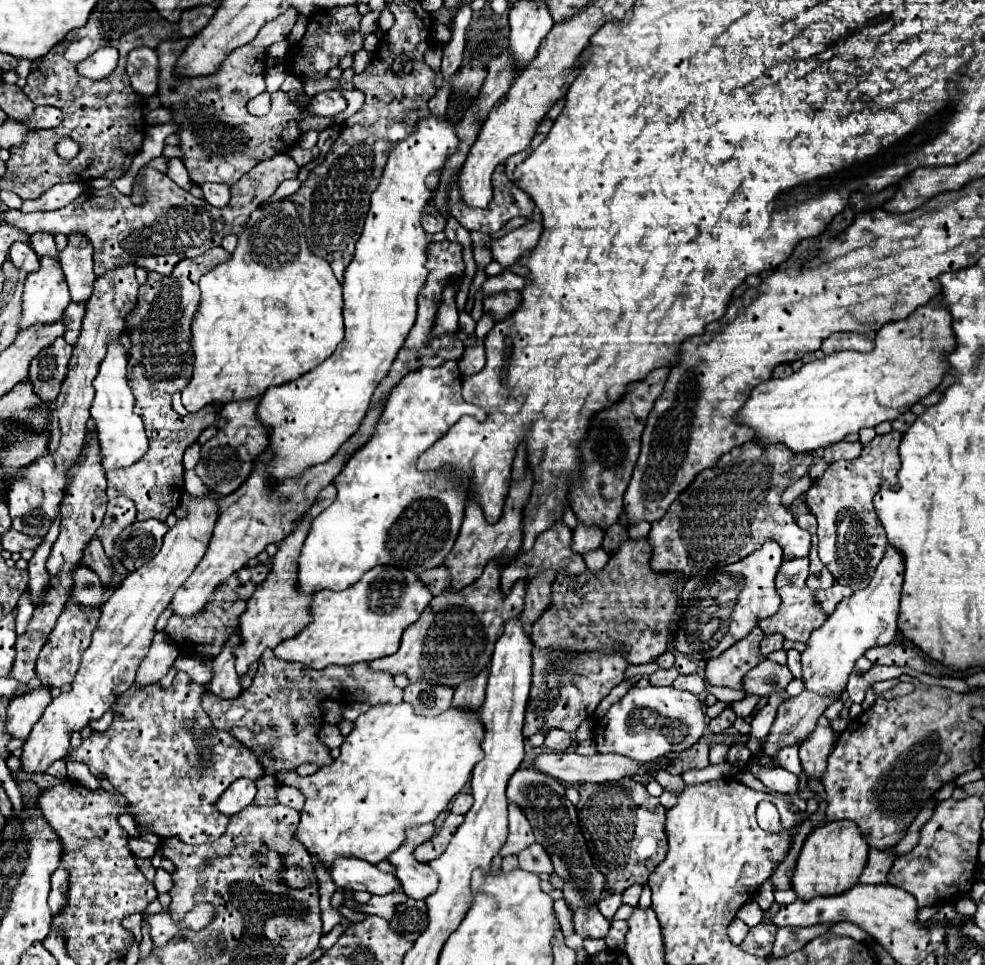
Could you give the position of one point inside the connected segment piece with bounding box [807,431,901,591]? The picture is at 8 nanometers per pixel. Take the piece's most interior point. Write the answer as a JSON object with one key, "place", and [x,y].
{"place":[852,541]}

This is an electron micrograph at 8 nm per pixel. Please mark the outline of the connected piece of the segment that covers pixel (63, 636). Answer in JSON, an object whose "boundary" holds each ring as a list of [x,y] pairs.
{"boundary":[[[69,599],[69,603],[65,605],[65,611],[59,615],[57,627],[53,629],[45,647],[41,649],[41,655],[37,661],[37,675],[41,683],[71,683],[75,679],[75,673],[81,663],[81,655],[91,643],[91,633],[97,627],[99,615],[101,615],[99,609],[81,607],[75,599]]]}

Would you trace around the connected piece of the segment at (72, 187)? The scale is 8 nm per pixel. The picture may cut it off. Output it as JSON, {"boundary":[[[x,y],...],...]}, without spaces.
{"boundary":[[[59,183],[51,187],[47,193],[43,193],[35,201],[23,201],[21,211],[23,213],[33,213],[33,211],[51,211],[51,209],[61,209],[69,205],[73,199],[77,199],[83,191],[87,189],[85,183]]]}

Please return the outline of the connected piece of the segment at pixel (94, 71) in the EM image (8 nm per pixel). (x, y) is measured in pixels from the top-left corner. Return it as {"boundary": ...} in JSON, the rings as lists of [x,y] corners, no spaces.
{"boundary":[[[105,47],[77,65],[77,71],[89,79],[105,79],[117,67],[117,49]]]}

